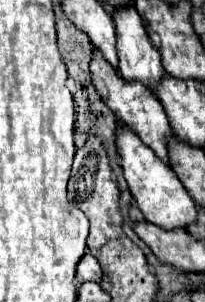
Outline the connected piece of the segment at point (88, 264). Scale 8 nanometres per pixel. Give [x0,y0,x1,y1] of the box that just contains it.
[76,252,102,282]

